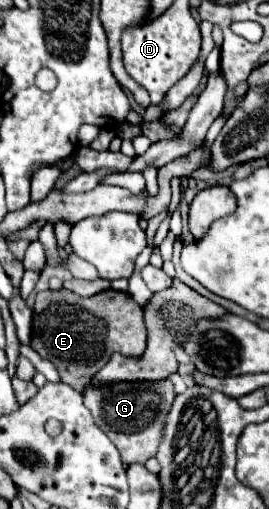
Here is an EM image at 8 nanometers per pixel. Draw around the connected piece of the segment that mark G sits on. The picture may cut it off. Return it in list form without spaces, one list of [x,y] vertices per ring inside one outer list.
[[[171,380],[161,382],[143,382],[143,384],[111,384],[111,388],[91,388],[83,390],[85,404],[91,410],[97,426],[111,438],[121,454],[121,462],[145,464],[155,456],[159,436],[167,418],[167,412],[173,404],[173,384]]]

